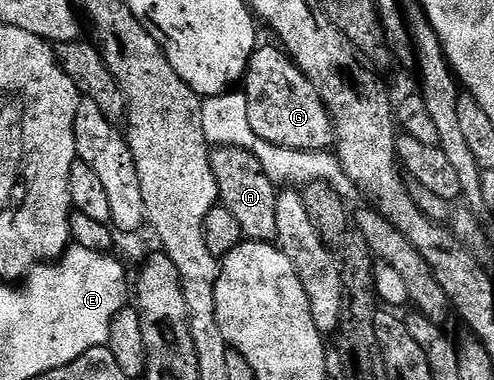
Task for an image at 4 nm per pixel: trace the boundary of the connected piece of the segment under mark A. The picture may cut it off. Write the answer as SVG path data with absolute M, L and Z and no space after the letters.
M225 145L213 148L212 170L220 192L219 204L234 219L238 219L238 227L242 227L245 238L250 241L275 242L277 230L277 194L276 182L270 180L262 171L262 163L250 151L231 149Z

